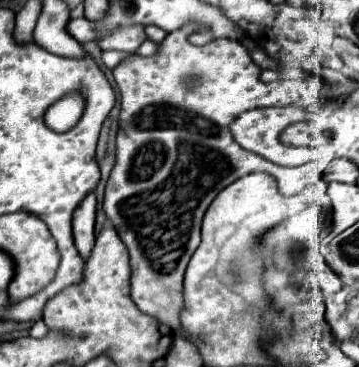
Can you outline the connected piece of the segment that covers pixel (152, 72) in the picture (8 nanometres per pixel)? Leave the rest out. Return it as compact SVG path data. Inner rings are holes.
M185 25L183 29L170 33L165 41L159 43L159 51L151 57L131 55L127 57L115 71L115 81L121 91L121 115L119 115L119 135L117 135L117 163L111 171L111 177L105 187L103 209L107 217L113 221L119 237L123 239L129 257L131 257L131 297L139 311L155 317L159 323L179 329L179 315L185 307L183 303L183 275L185 267L201 241L199 229L201 219L217 197L221 189L231 185L243 175L261 171L269 173L279 183L279 193L295 195L313 183L319 177L319 169L315 163L311 167L281 167L275 165L255 153L249 153L245 167L245 149L235 145L231 137L229 123L243 111L255 107L271 107L271 105L293 105L299 101L299 83L295 81L275 81L263 83L259 79L261 67L257 67L247 49L233 39L215 39L207 45L191 45L187 41L191 29ZM197 77L197 87L187 87L183 79Z

